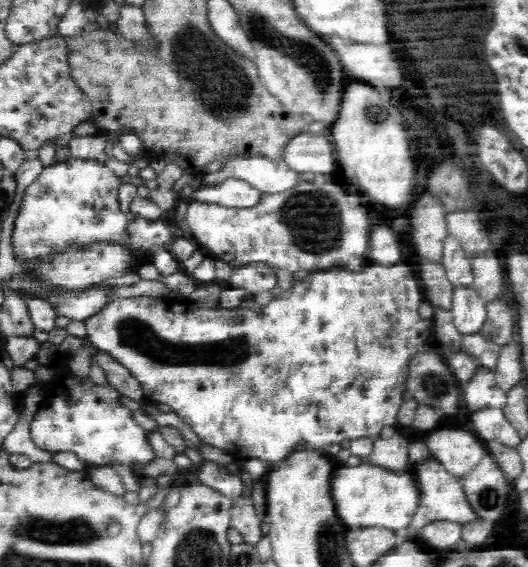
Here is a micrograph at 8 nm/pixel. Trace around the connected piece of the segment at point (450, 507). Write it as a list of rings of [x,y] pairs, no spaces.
[[[435,458],[426,459],[424,464],[416,466],[414,470],[416,481],[418,481],[420,500],[411,523],[406,528],[395,531],[397,545],[410,542],[410,540],[418,542],[420,540],[418,534],[421,528],[428,523],[446,521],[466,526],[466,524],[472,524],[479,519],[476,511],[472,509],[462,485],[459,483],[459,479],[448,472]]]

